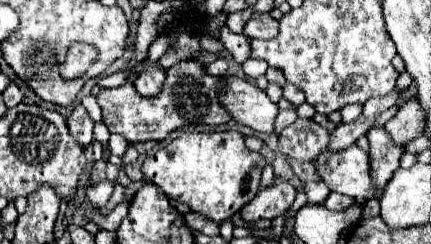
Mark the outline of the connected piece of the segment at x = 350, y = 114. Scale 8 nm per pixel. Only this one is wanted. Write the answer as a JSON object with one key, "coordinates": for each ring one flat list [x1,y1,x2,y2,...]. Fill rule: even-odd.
{"coordinates":[[345,105,341,109,341,115,343,115,343,123,351,123,351,121,357,121,363,113,363,105]]}

